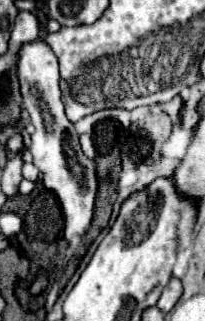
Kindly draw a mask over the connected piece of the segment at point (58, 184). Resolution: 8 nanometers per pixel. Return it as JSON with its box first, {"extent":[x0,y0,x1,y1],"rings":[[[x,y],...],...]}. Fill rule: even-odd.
{"extent":[18,39,98,239],"rings":[[[42,39],[22,45],[18,55],[18,77],[20,77],[24,107],[30,113],[32,125],[36,127],[30,145],[30,153],[34,157],[32,163],[40,169],[44,185],[50,191],[54,191],[60,199],[66,219],[64,237],[72,239],[74,235],[84,235],[86,229],[90,227],[94,213],[94,197],[98,191],[96,169],[94,169],[94,161],[90,161],[82,153],[78,143],[78,133],[64,113],[64,105],[60,101],[60,87],[58,87],[58,61],[52,49]]]}

